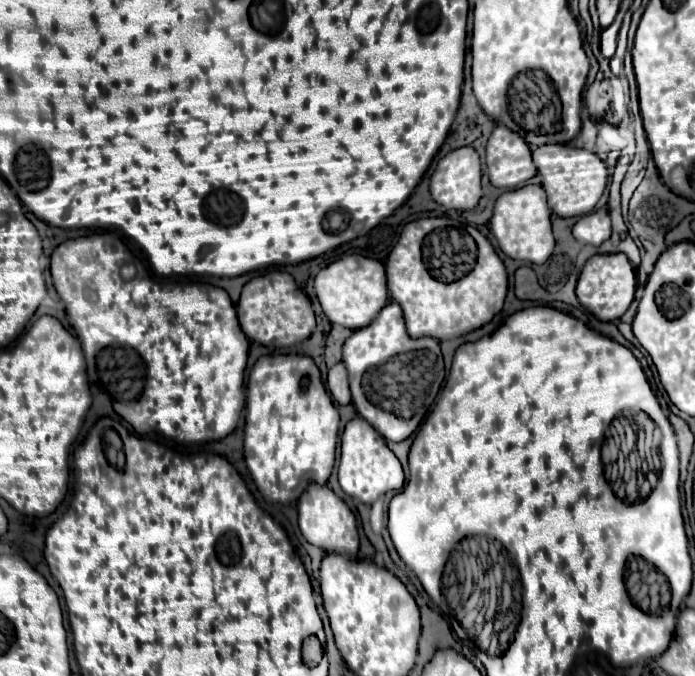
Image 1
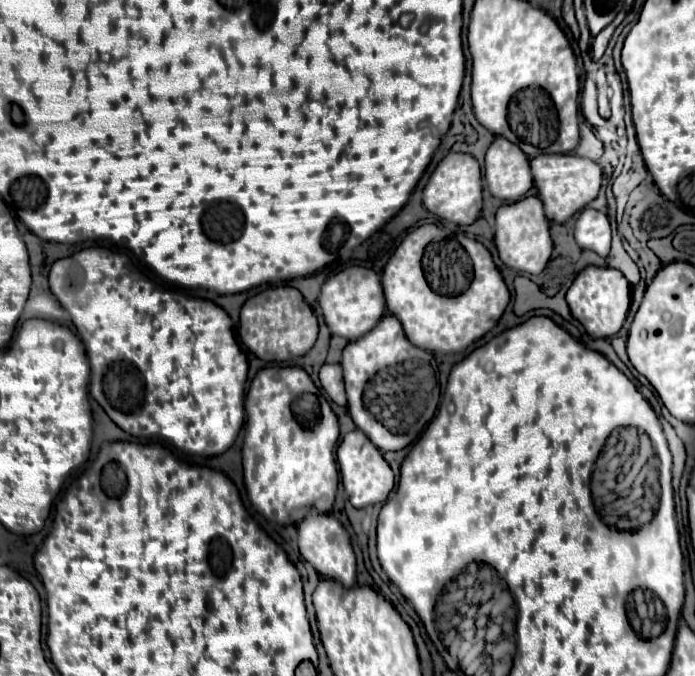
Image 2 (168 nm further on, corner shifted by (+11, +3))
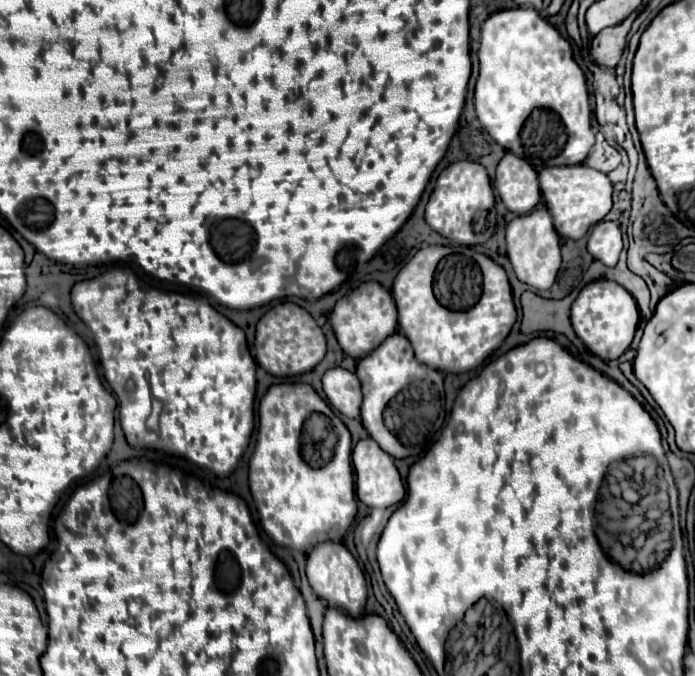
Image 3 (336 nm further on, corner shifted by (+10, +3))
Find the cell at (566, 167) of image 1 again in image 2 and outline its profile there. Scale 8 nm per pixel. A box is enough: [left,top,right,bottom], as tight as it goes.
[530,153,602,223]

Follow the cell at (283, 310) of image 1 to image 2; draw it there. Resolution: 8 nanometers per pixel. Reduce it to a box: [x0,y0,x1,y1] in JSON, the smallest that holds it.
[240,285,318,361]

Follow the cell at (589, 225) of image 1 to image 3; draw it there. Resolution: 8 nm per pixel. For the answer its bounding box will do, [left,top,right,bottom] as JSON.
[587,221,623,267]

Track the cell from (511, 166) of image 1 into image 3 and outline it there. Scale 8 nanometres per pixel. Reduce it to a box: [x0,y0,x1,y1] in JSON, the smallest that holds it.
[495,153,541,215]

